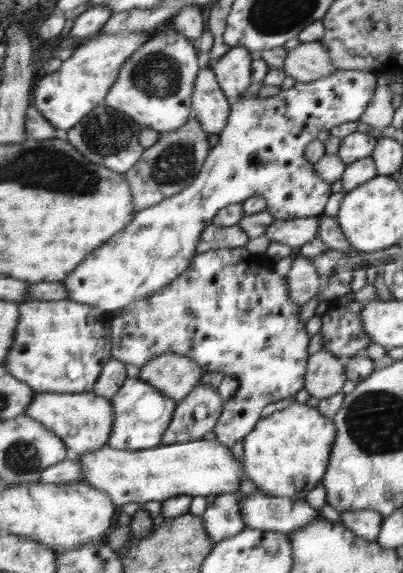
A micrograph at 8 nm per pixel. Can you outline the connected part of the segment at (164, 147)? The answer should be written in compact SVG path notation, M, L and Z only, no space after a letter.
M192 116L187 124L174 132L160 132L158 142L142 152L140 161L124 174L132 187L136 210L160 204L188 188L204 168L206 157L209 157L208 137L196 117Z

